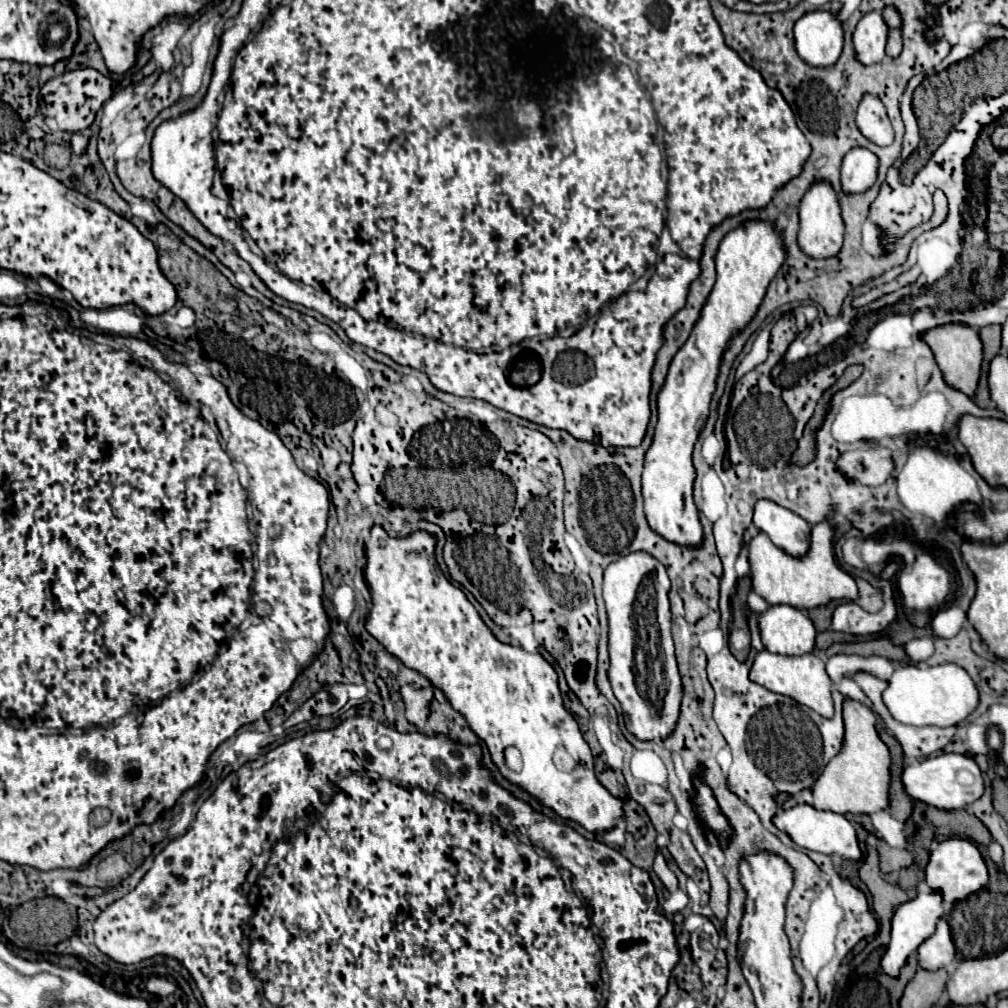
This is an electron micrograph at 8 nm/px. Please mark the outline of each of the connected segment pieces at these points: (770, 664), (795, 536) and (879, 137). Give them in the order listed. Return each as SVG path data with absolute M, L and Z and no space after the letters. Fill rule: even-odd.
M761 650L755 656L755 662L751 666L749 678L761 686L765 686L771 692L783 694L793 698L799 704L809 706L811 710L819 712L825 718L833 716L833 700L831 700L831 678L825 672L825 662L817 654L803 654L803 656L783 656L773 654L769 650Z
M757 500L753 522L771 538L775 546L785 550L787 554L801 556L807 552L811 526L791 510L771 500Z
M863 96L857 108L857 128L863 136L879 146L889 146L893 142L893 128L887 118L887 110L877 96Z

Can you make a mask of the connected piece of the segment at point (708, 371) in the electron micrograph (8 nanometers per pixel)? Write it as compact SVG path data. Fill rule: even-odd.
M747 220L731 230L717 250L717 282L701 310L701 318L693 328L685 346L675 354L667 380L659 392L659 422L655 426L653 444L645 454L643 468L643 500L649 526L663 538L681 546L699 546L703 528L699 512L693 504L695 468L691 462L693 444L709 416L709 402L715 392L719 360L727 342L755 316L765 290L777 270L783 266L787 248L783 236L773 222Z

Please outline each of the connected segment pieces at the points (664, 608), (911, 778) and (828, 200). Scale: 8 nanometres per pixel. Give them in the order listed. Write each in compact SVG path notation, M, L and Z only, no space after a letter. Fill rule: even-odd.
M631 552L605 568L603 600L609 618L609 680L623 708L627 730L643 740L665 740L675 732L683 698L671 636L671 580L649 552Z
M941 754L935 758L925 758L915 766L907 766L903 770L903 784L911 798L941 810L965 808L983 794L983 777L979 766L975 760L961 754Z
M817 180L805 192L803 200L799 202L799 220L801 220L799 248L807 256L827 258L827 256L835 256L841 250L843 232L845 232L843 218L841 218L841 204L839 204L835 188L831 188L831 184L827 184L827 180Z

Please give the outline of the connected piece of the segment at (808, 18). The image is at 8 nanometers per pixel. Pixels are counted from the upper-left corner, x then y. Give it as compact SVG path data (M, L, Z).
M815 10L795 22L795 48L811 66L833 66L843 50L843 24L833 12Z

